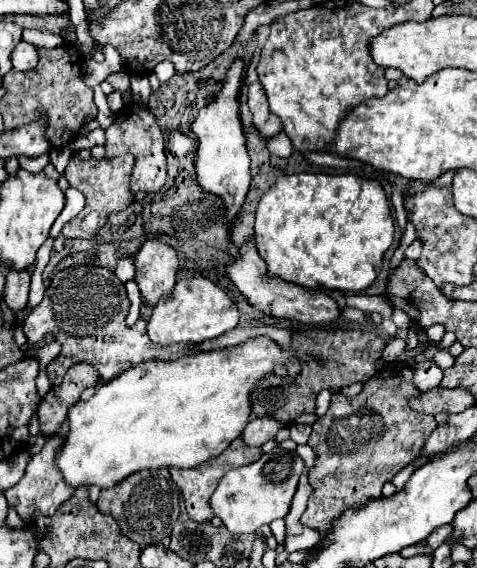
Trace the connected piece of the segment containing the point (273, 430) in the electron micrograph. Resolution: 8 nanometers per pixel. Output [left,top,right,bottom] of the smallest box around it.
[241,416,283,446]

